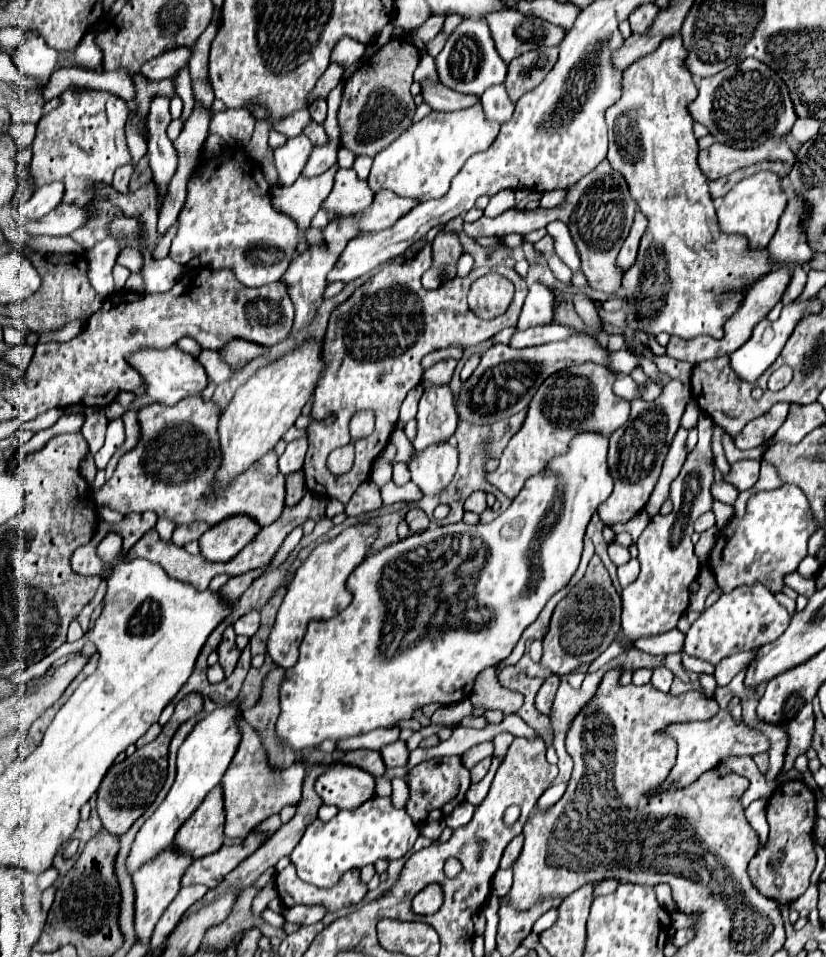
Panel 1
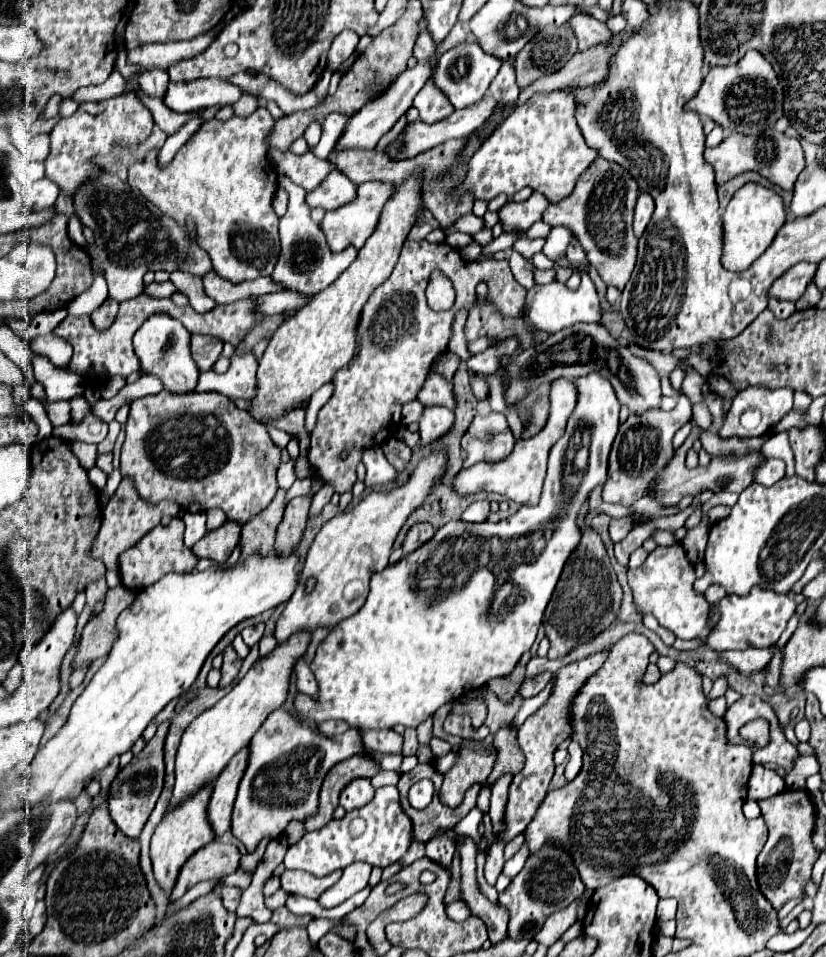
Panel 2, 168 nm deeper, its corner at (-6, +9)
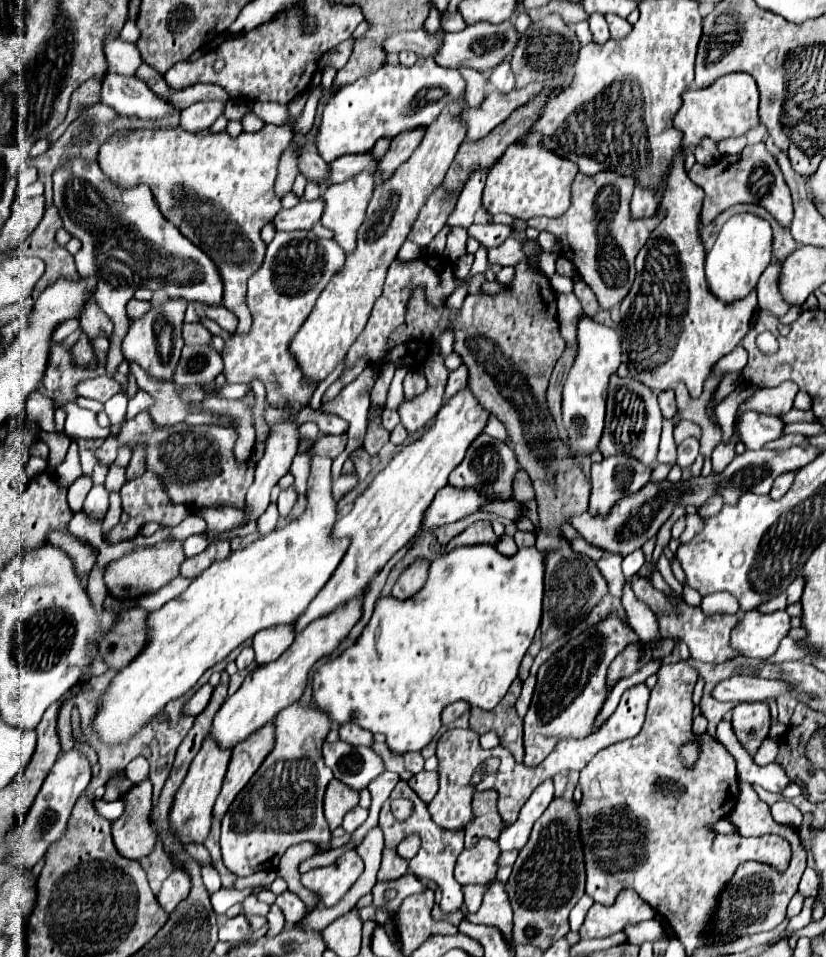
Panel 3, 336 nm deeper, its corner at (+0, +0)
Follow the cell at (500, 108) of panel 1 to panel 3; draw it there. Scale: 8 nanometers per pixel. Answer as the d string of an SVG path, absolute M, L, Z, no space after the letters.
M504 59L498 67L494 67L492 75L490 75L490 83L494 89L508 93L514 89L514 73L510 69L510 59Z

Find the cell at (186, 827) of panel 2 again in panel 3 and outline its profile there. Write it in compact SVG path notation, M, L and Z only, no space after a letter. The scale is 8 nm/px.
M208 735L202 743L202 749L194 757L184 783L178 789L178 799L174 799L174 807L170 811L170 827L176 829L176 835L178 839L182 839L182 843L204 843L204 839L208 837L212 805L222 789L222 781L224 781L224 775L230 763L230 755L232 755L232 749L218 747L212 735Z

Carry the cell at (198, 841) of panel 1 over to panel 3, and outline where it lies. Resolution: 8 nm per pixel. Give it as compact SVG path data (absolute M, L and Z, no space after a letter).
M274 721L266 723L264 727L254 731L250 739L244 739L242 743L238 743L238 747L232 749L228 773L222 791L214 803L214 817L218 821L228 811L234 797L244 789L244 785L258 771L258 767L270 755L272 749L274 749Z

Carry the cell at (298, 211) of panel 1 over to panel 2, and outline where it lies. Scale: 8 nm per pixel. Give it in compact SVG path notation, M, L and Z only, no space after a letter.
M272 150L270 160L276 170L288 172L292 182L302 186L306 192L316 190L324 182L324 178L336 168L328 158L316 158L310 152L298 156L292 152Z

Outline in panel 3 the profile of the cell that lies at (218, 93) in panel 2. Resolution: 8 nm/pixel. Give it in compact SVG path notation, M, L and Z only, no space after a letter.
M108 75L106 89L102 89L102 103L116 113L136 115L140 119L158 119L172 109L136 75Z

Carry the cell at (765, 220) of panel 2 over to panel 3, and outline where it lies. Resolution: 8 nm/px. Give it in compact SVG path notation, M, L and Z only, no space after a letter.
M740 213L730 217L730 221L722 227L714 247L708 251L704 261L710 293L728 305L744 299L756 287L760 275L764 273L770 261L772 261L770 223L752 213Z

